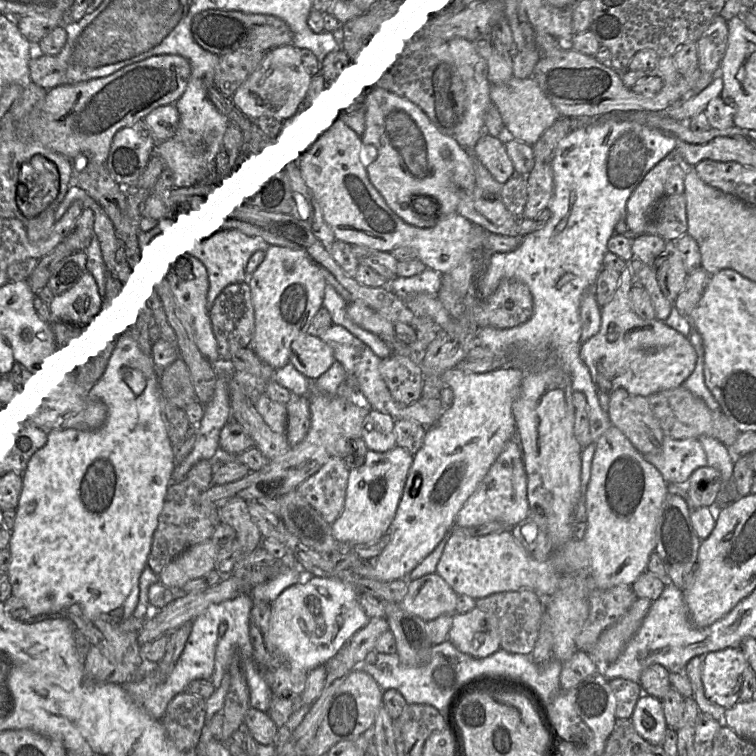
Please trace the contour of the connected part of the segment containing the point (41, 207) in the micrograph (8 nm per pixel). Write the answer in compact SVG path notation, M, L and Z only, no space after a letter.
M34 156L20 169L16 185L17 203L21 214L33 219L45 211L57 198L59 173L51 161Z

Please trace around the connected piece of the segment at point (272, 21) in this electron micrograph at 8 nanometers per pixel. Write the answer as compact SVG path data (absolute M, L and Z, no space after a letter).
M212 9L197 14L192 22L192 36L204 50L218 57L234 52L268 52L277 47L295 46L294 34L284 21L269 15L239 11Z

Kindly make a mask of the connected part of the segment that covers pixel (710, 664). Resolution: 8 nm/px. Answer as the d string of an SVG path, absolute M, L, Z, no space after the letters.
M726 648L706 654L701 670L706 699L725 710L733 707L740 701L743 678L748 668L740 648Z

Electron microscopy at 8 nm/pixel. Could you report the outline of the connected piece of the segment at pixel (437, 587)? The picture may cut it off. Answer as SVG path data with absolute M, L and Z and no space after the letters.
M437 573L426 574L408 582L400 607L424 621L456 612L458 595Z

